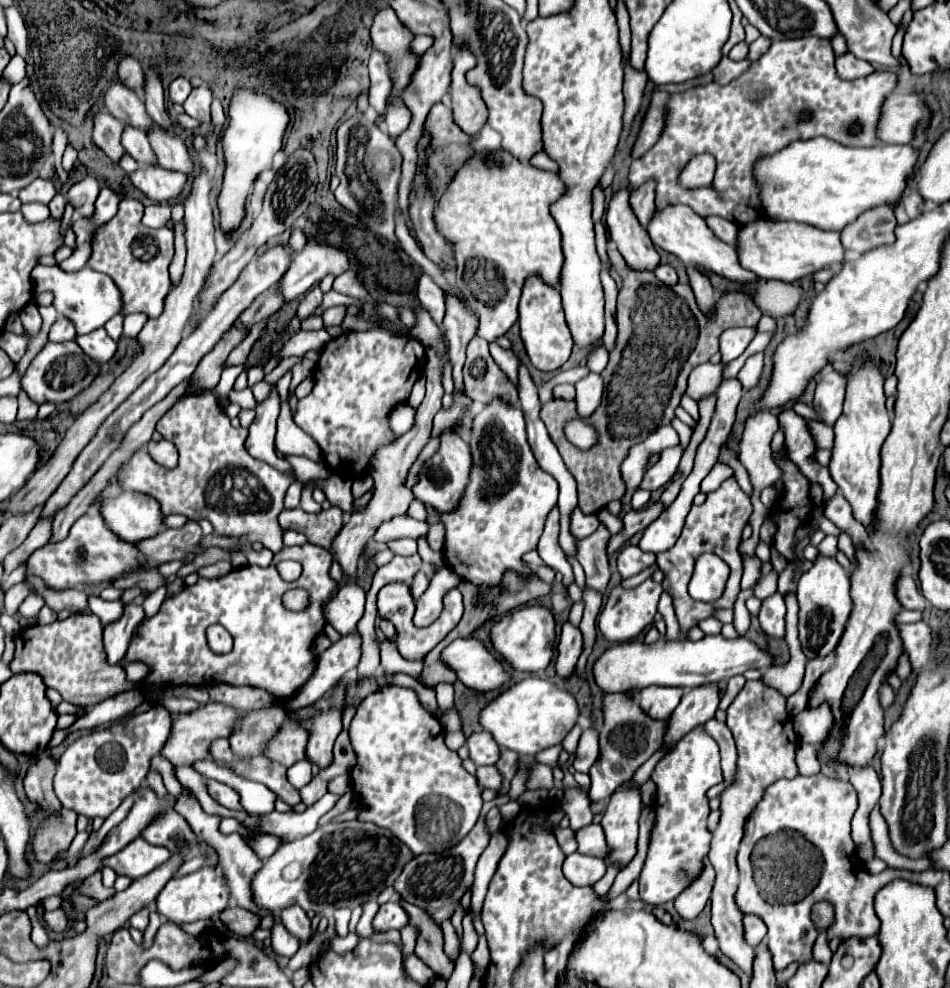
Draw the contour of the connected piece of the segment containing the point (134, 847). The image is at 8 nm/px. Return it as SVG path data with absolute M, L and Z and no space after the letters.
M142 837L134 839L130 845L126 845L122 851L118 851L112 857L104 859L104 867L114 869L118 875L126 875L130 879L140 879L158 865L162 865L170 857L170 851L166 847L150 845Z

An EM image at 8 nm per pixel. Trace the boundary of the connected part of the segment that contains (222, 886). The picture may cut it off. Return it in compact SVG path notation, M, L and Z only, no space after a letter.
M206 865L194 873L170 879L156 901L158 913L170 919L172 923L192 923L198 919L210 919L222 913L228 905L230 905L230 889L226 885L226 877L220 865Z

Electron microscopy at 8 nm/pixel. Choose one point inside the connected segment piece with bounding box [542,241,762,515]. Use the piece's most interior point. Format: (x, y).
(661, 333)

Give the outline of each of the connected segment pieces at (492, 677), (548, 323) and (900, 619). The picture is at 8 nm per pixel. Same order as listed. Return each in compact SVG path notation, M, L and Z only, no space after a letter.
M474 637L452 641L442 653L442 659L456 671L458 679L466 687L480 693L494 691L510 681L502 661L496 659L484 647L484 643Z
M530 277L522 289L520 299L520 337L524 341L526 353L532 361L532 365L540 371L554 371L562 363L568 361L572 351L572 337L564 321L562 311L562 299L556 289L546 287L546 283Z
M902 609L896 616L896 622L898 624L915 623L922 620L922 612L915 610Z

